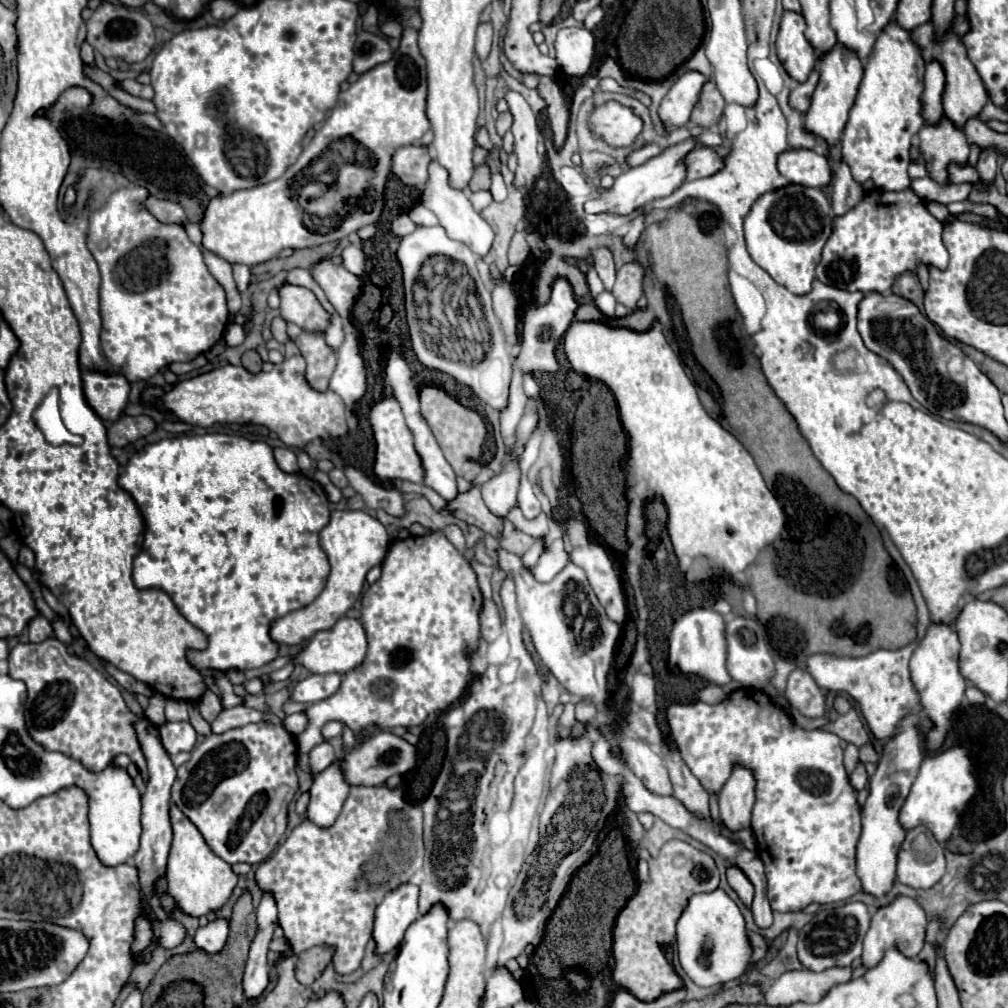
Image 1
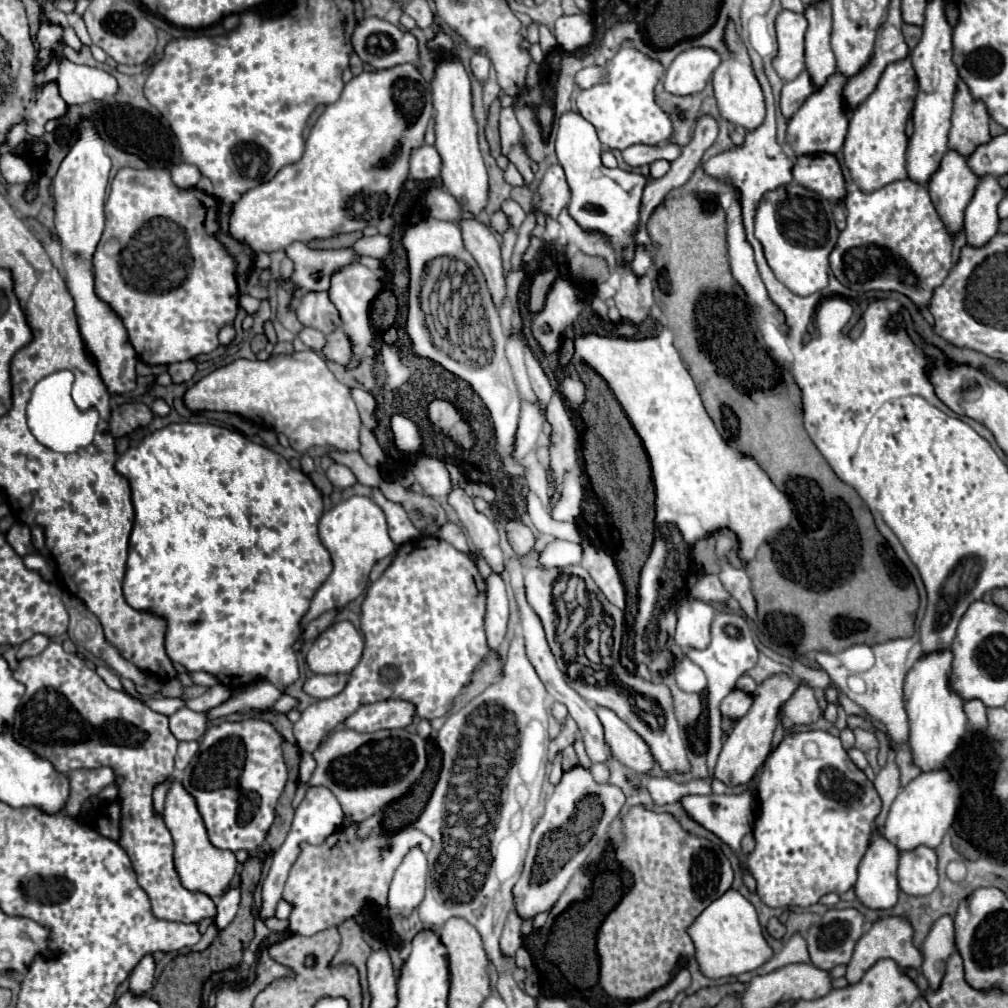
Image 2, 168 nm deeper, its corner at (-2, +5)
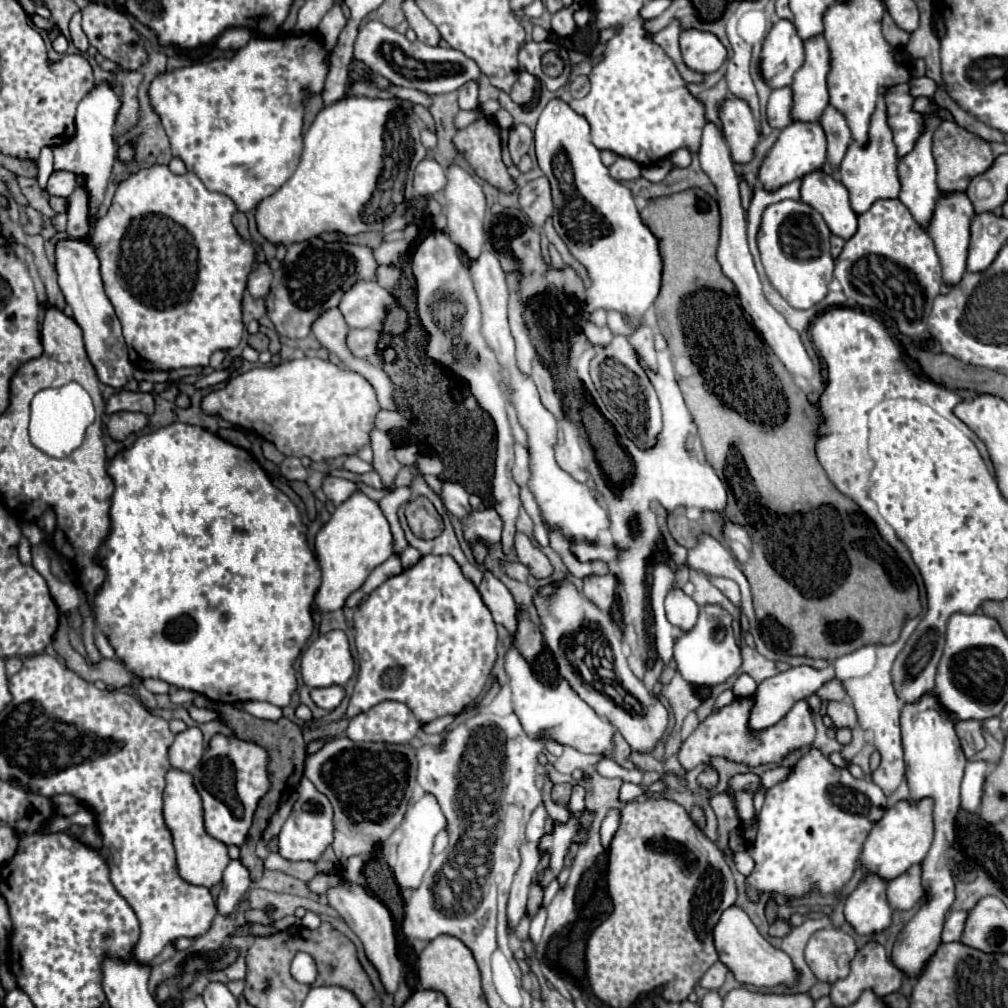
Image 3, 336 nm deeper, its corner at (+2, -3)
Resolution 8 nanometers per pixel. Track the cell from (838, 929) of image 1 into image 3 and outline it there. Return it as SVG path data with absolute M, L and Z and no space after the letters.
M822 928L810 936L804 954L816 978L834 984L848 976L856 944L854 938L840 928Z

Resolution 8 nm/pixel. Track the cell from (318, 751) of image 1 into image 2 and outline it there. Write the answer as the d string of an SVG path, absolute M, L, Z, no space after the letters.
M304 752L304 754L302 754L302 762L300 762L300 782L302 782L302 784L306 784L306 782L310 780L314 768L316 768L316 760L314 760L314 756Z

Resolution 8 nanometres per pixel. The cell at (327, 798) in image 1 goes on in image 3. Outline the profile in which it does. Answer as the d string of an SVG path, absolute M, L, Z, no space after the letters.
M302 778L302 782L298 784L298 800L294 802L292 814L284 822L278 836L278 854L286 860L316 862L332 844L332 814L334 812L330 800L322 792L318 792L318 788L308 778Z

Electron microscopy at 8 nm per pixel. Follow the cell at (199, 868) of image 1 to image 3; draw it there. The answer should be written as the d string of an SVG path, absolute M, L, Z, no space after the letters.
M170 768L166 772L166 790L164 790L164 820L166 826L172 832L174 848L176 848L176 860L180 876L196 886L212 888L222 882L222 872L230 862L228 848L224 842L218 842L212 838L204 828L204 816L202 816L202 798L198 790L194 790L194 776L184 770Z

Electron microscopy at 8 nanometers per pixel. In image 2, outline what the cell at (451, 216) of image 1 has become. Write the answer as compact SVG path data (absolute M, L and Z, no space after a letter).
M462 218L458 226L462 230L464 246L482 268L492 300L498 306L506 296L506 282L502 276L502 260L500 260L500 242L494 230L476 218Z

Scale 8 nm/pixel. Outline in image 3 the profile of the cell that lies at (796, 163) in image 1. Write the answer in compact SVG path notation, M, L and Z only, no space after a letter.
M822 170L802 178L802 202L818 210L834 236L850 240L856 230L856 214L848 202L848 190Z

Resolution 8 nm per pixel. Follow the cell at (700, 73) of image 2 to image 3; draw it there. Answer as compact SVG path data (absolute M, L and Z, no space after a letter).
M696 28L682 30L680 34L680 50L684 62L700 74L714 72L726 60L724 44L712 34Z

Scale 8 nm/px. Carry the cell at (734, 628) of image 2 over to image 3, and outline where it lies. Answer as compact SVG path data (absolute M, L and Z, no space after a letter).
M704 604L700 606L698 622L694 630L680 632L674 638L674 660L682 678L690 684L716 686L734 676L742 664L740 648L732 630L732 614L724 610L720 604Z

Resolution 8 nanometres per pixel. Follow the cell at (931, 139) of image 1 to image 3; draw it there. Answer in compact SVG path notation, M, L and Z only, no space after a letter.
M950 194L950 196L940 198L936 204L928 234L936 246L936 254L942 266L942 278L948 286L956 286L962 280L962 274L966 272L972 218L974 218L974 206L970 206L970 200L966 198L966 194Z

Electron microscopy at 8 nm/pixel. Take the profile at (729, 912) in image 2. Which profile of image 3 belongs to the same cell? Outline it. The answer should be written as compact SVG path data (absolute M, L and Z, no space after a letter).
M732 906L722 914L720 922L714 928L714 942L720 960L734 972L738 982L752 984L758 988L774 988L778 984L786 986L798 984L798 970L794 968L790 956L774 948L768 940L764 940L742 908Z

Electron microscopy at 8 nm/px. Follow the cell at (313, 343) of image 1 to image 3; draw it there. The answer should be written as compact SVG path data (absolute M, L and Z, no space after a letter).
M366 328L366 330L350 330L348 334L348 348L352 350L354 356L358 358L368 358L370 354L378 352L378 342L380 342L380 330Z

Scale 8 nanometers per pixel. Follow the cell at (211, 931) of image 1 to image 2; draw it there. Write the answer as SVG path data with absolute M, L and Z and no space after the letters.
M230 888L224 892L224 896L220 898L216 910L216 918L214 918L214 924L218 930L224 930L236 916L236 910L238 910L238 904L240 904L240 890L238 888Z

